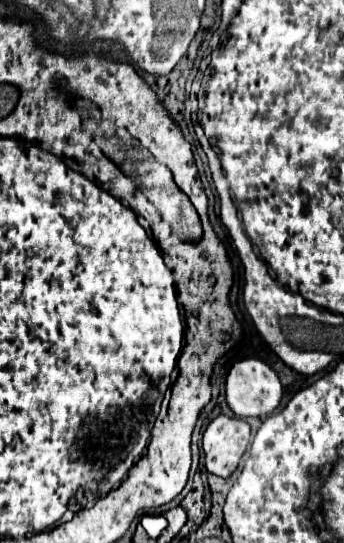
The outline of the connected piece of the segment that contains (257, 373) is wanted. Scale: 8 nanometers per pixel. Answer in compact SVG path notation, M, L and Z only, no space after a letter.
M242 359L242 361L236 361L232 365L228 379L226 379L226 401L228 401L228 407L238 417L242 417L242 419L246 419L246 417L268 417L278 409L282 395L284 395L284 389L282 389L278 375L264 361Z

